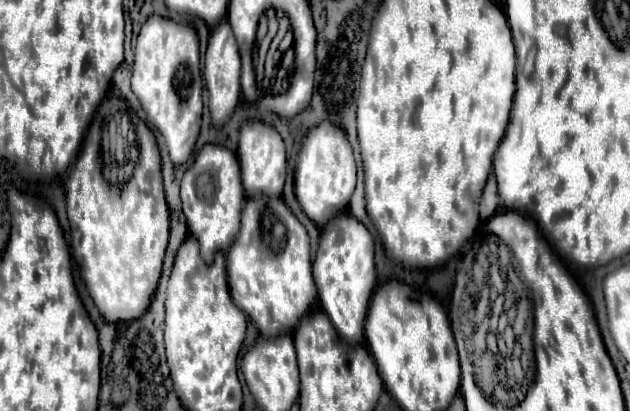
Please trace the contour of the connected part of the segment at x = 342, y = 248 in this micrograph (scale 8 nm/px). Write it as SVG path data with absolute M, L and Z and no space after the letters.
M340 214L322 228L320 246L312 264L314 280L318 284L320 306L328 314L336 332L350 344L364 342L364 318L368 312L370 296L376 290L374 270L374 240L372 234L350 214Z

